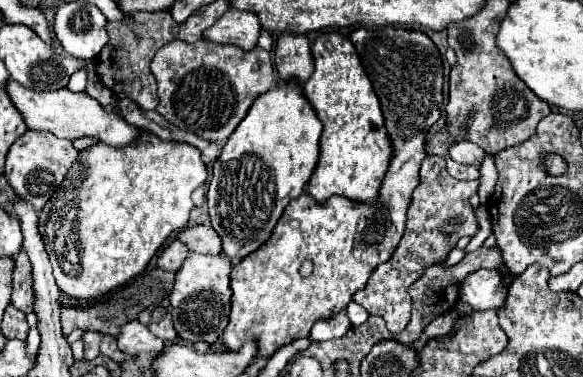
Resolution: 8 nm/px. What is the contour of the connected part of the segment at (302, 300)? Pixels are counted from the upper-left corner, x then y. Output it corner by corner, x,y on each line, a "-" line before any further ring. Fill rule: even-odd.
357,28
351,34
351,42
363,62
367,76
373,82
375,94
381,102
385,114
385,126
395,146
393,164
385,174
381,184
381,196
373,208
365,208
365,204
353,204
343,196
335,196
329,204
313,204
307,194
291,200
285,208
281,220
273,228
271,238
253,254
245,256
233,266
231,272
231,314
229,324
223,332
223,342
229,350
241,350
247,340
257,342
257,356
269,358
279,346
291,344
297,338
307,338
313,324
317,320
327,320
337,312
345,310
345,306
353,300
353,294
365,288
371,272
389,256
393,248
399,244
405,230
405,212
411,202
411,192
419,184
419,168
425,160
425,136
429,128
439,120
443,106
443,62
439,50
421,30
405,30
405,28
-
303,262
313,264
313,272
303,276
299,270

